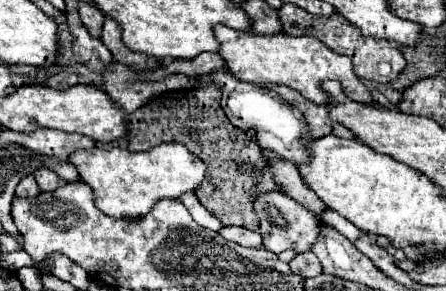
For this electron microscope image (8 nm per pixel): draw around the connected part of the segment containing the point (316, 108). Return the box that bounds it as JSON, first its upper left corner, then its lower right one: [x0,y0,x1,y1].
[261,84,355,140]

